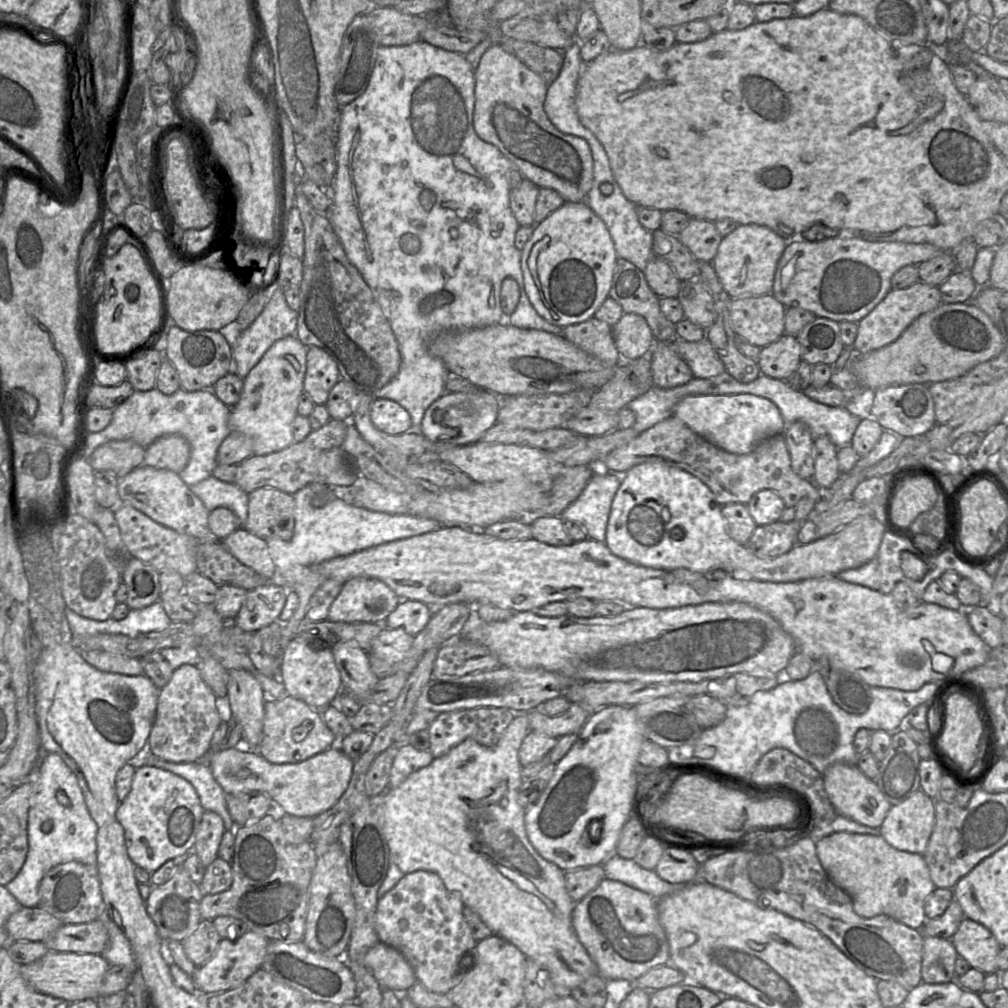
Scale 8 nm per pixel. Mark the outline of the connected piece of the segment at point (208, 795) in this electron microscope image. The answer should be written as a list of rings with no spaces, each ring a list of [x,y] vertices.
[[[145,751],[139,752],[129,763],[135,768],[145,764],[152,765],[187,780],[195,789],[204,811],[218,814],[223,821],[225,830],[236,828],[226,806],[226,794],[214,779],[206,761],[172,763],[160,760]]]

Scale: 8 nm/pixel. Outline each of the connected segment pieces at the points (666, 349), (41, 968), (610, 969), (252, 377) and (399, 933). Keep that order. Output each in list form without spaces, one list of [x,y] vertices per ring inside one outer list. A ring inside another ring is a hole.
[[[656,342],[651,350],[654,386],[670,389],[688,383],[693,374],[687,363],[672,350],[671,342]]]
[[[50,950],[40,959],[32,963],[21,965],[20,971],[29,985],[38,992],[64,999],[69,1003],[73,1003],[86,999],[97,999],[105,973],[109,967],[110,964],[105,958],[102,957],[102,955],[74,952],[57,952]]]
[[[604,878],[597,887],[575,904],[572,925],[576,935],[605,980],[634,982],[652,968],[669,964],[669,945],[659,922],[657,900],[620,881]]]
[[[295,336],[276,341],[244,378],[238,403],[230,407],[229,427],[250,437],[253,454],[268,455],[295,443],[292,423],[297,414],[306,372],[307,347]]]
[[[417,870],[405,874],[390,891],[378,900],[375,931],[380,942],[397,949],[407,959],[419,983],[431,992],[446,994],[473,967],[474,957],[468,964],[466,955],[475,949],[477,941],[473,938],[464,918],[463,907],[464,903],[460,894],[449,891],[438,874]]]

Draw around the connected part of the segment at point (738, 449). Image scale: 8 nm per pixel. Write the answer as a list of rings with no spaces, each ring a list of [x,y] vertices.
[[[752,394],[687,396],[674,406],[673,416],[682,420],[696,434],[720,449],[733,454],[750,453],[765,439],[784,434],[787,426],[779,409],[772,401]]]

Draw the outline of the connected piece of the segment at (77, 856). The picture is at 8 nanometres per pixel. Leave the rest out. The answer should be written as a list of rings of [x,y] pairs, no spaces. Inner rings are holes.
[[[45,752],[29,780],[32,793],[27,820],[28,852],[21,870],[6,888],[22,907],[38,907],[39,885],[50,869],[70,861],[97,867],[97,825],[89,814],[75,774],[58,754]]]

